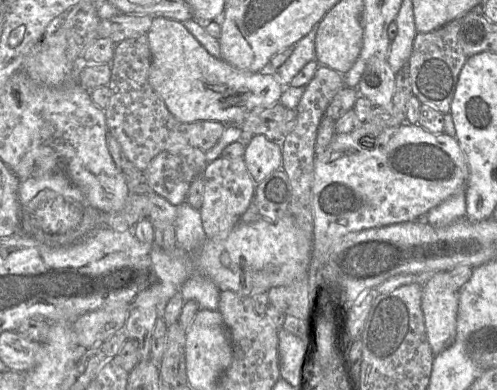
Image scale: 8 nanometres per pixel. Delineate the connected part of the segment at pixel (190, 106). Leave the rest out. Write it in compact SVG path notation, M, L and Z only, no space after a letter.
M153 18L147 36L152 55L149 83L178 121L240 123L251 112L280 102L283 86L273 75L241 70L213 57L180 21Z

